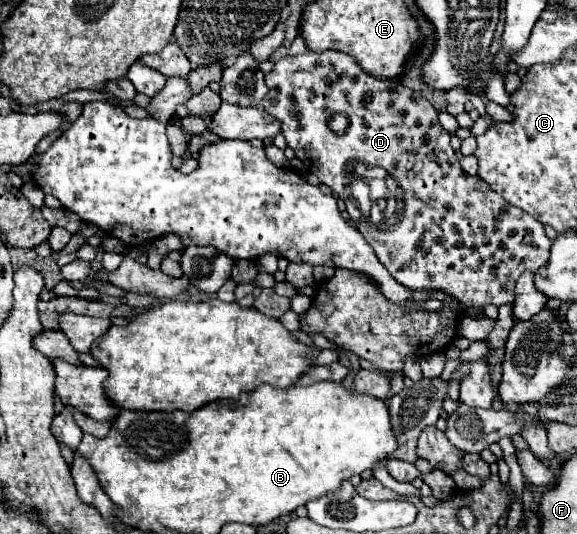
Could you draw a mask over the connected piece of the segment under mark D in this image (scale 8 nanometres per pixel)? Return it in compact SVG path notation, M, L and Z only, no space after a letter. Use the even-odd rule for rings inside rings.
M326 50L326 52L304 52L300 56L284 56L282 60L276 62L274 70L270 74L266 74L266 86L268 86L268 94L266 98L262 100L262 108L272 114L276 120L282 122L282 134L288 142L288 146L296 152L296 156L304 162L304 166L314 174L318 176L318 180L328 186L340 200L344 202L350 202L350 174L348 174L348 164L350 162L362 162L366 166L380 166L384 168L402 188L404 192L404 212L400 214L398 222L394 226L388 228L388 232L370 232L370 238L366 238L366 242L374 248L374 254L378 256L378 260L388 268L388 272L406 288L410 290L442 290L454 298L458 298L460 304L464 306L474 306L474 308L484 308L486 304L494 304L494 306L504 306L504 304L510 304L514 302L514 286L516 286L516 280L524 274L524 272L532 272L536 274L540 266L544 266L548 262L548 256L550 256L550 240L548 236L544 234L544 226L532 218L530 214L526 214L524 210L520 208L514 208L512 204L508 204L500 194L496 194L494 190L490 190L490 186L486 186L486 182L482 182L478 176L470 176L466 174L462 168L460 168L460 162L456 160L456 154L450 146L450 134L440 126L438 122L438 112L434 110L434 106L422 98L420 94L416 94L414 90L402 86L398 80L378 80L370 74L366 74L356 62L354 58L350 58L348 54L342 54L342 52L332 52L332 50Z

